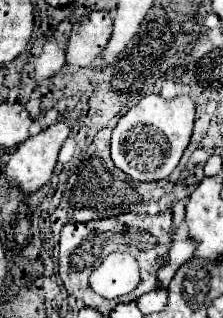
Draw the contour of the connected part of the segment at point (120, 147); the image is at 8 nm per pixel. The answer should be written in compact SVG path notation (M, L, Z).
M146 96L122 116L112 132L112 160L130 178L140 182L158 182L172 174L184 150L190 144L196 106L188 96L164 100L162 96Z

